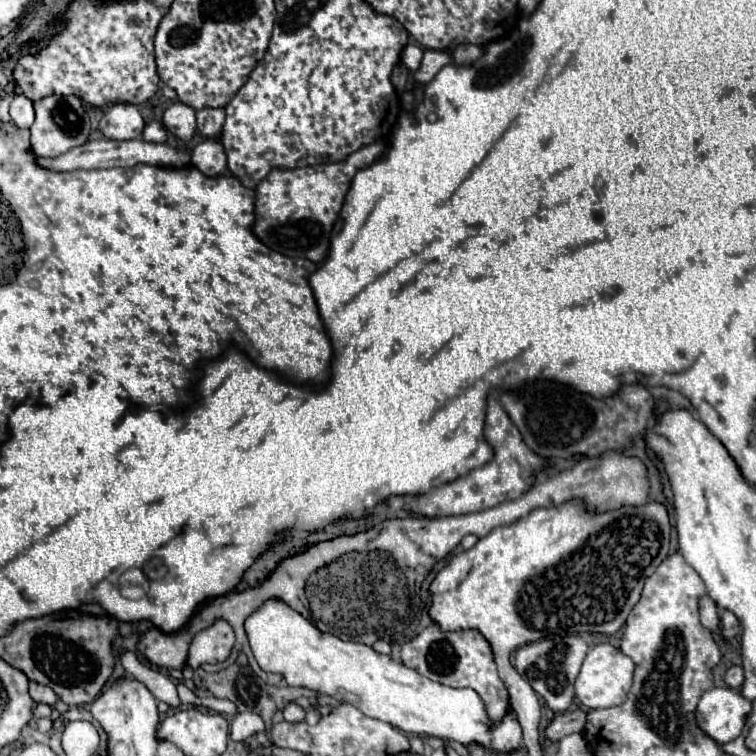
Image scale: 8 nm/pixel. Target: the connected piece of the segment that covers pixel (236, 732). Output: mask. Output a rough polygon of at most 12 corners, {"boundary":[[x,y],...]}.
{"boundary":[[240,712],[232,720],[232,740],[242,742],[264,730],[254,712]]}

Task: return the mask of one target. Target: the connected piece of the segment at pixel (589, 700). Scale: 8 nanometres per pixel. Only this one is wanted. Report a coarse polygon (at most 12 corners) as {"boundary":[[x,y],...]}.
{"boundary":[[612,644],[588,650],[574,690],[588,708],[626,700],[634,662]]}

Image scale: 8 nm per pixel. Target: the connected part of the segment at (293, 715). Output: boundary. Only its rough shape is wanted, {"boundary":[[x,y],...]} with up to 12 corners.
{"boundary":[[296,704],[284,708],[284,720],[304,720],[304,710]]}

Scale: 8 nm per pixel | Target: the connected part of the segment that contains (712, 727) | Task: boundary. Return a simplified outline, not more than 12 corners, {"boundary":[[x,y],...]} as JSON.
{"boundary":[[732,688],[708,690],[698,726],[718,744],[740,736],[752,704]]}

